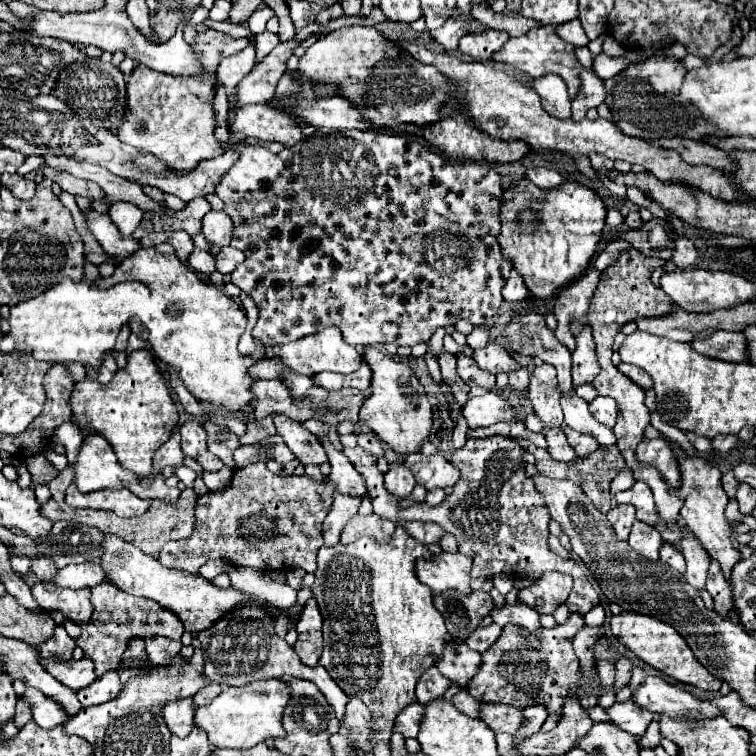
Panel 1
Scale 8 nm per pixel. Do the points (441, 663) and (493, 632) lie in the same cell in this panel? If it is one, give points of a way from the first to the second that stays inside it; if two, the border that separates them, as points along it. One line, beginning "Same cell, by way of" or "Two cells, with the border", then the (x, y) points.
Two cells, with the border (465, 641), (469, 648), (472, 648), (474, 651), (481, 653)

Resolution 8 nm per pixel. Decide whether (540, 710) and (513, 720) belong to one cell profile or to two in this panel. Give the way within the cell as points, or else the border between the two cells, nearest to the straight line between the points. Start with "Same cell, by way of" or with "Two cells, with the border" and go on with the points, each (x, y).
Two cells, with the border (514, 735), (516, 735), (516, 733), (520, 731), (522, 727), (527, 726), (527, 721), (525, 720), (524, 712), (522, 711), (522, 709)

